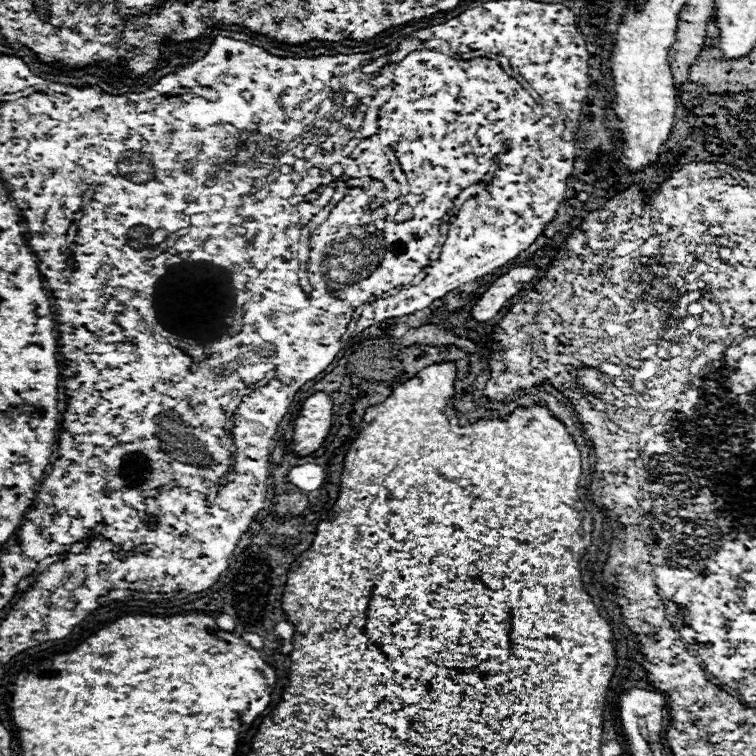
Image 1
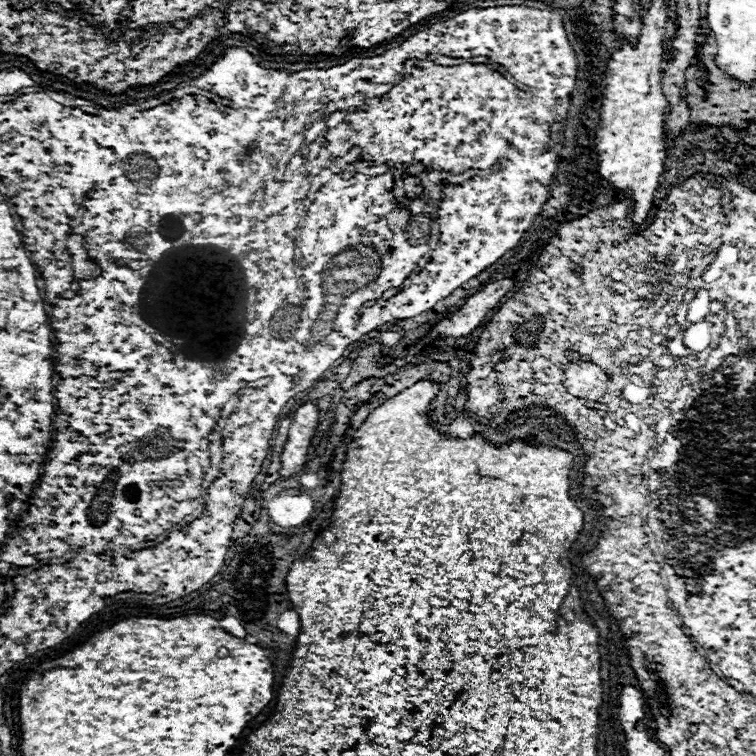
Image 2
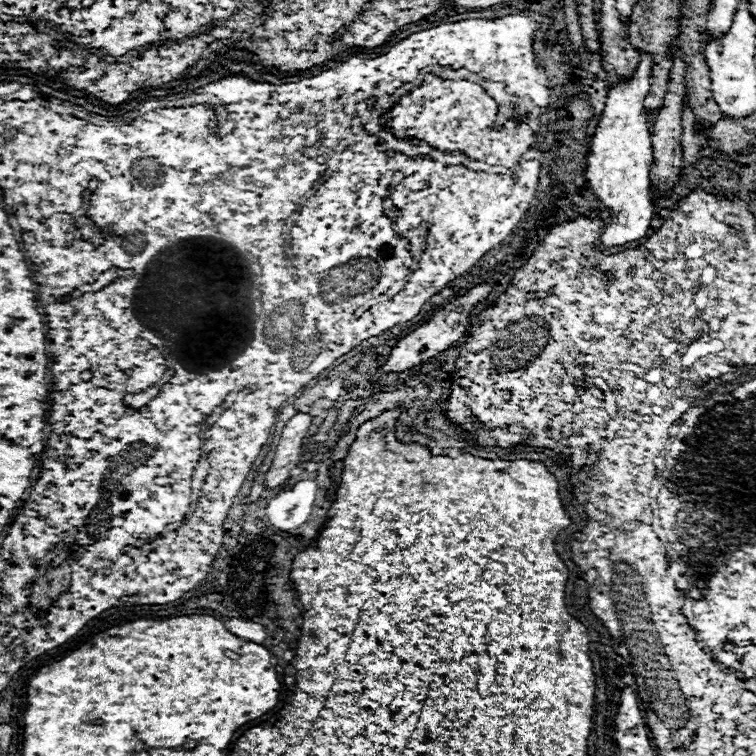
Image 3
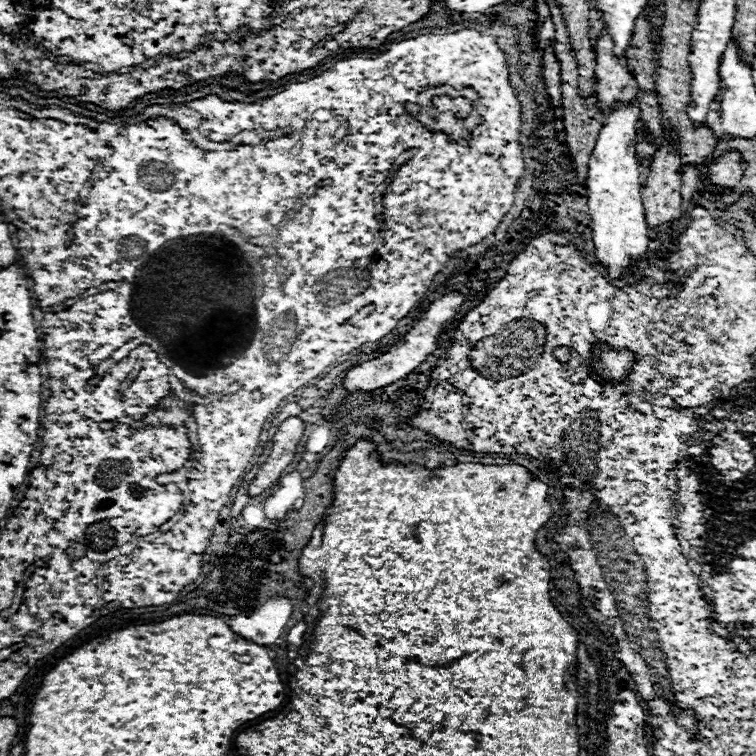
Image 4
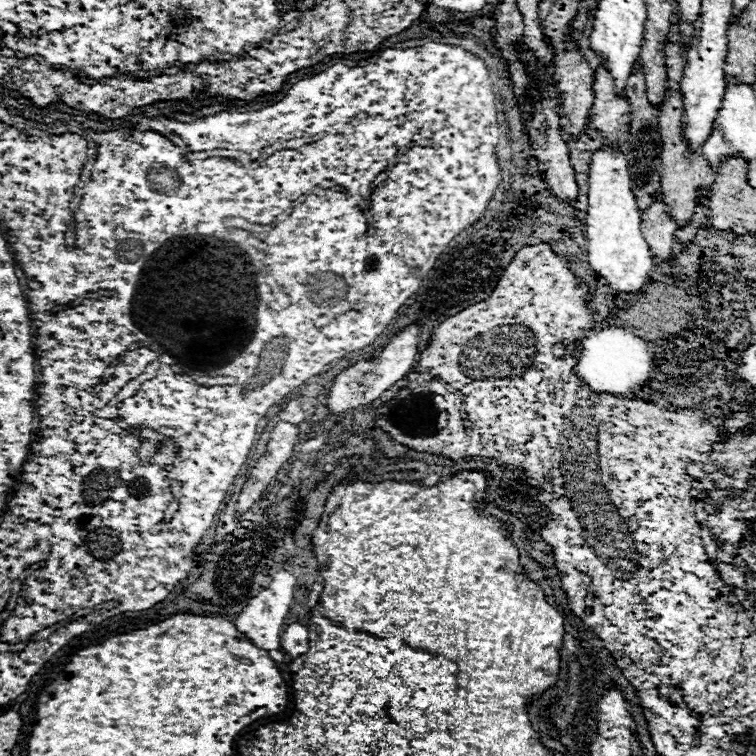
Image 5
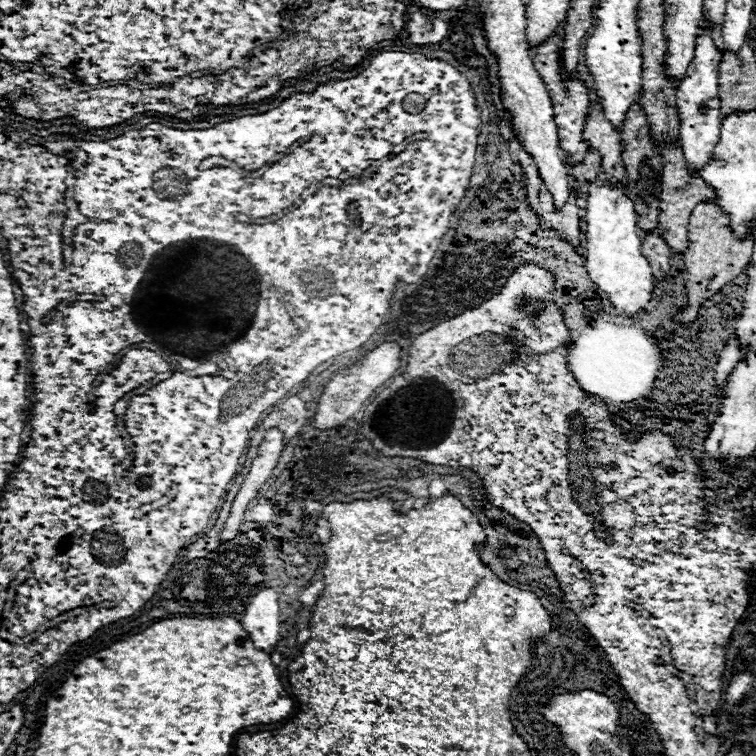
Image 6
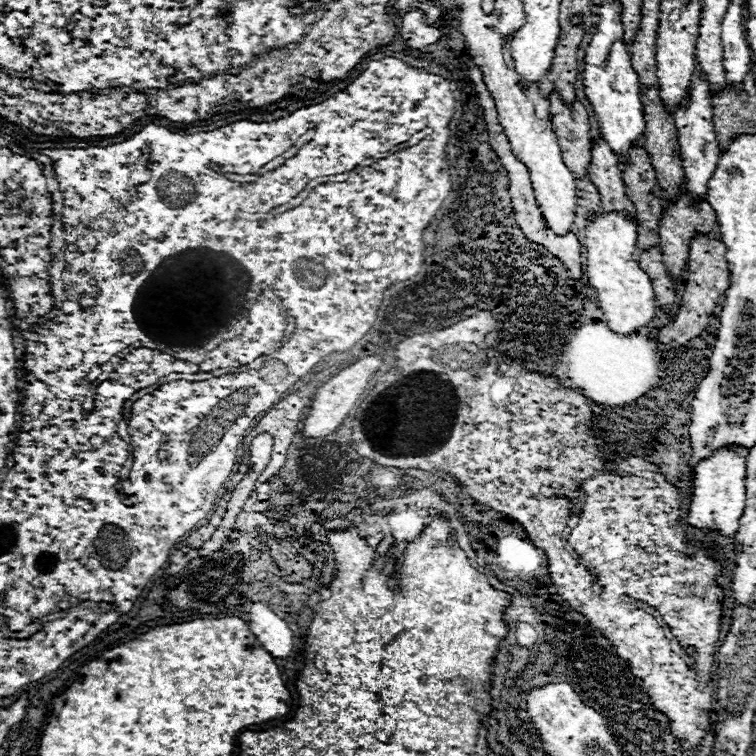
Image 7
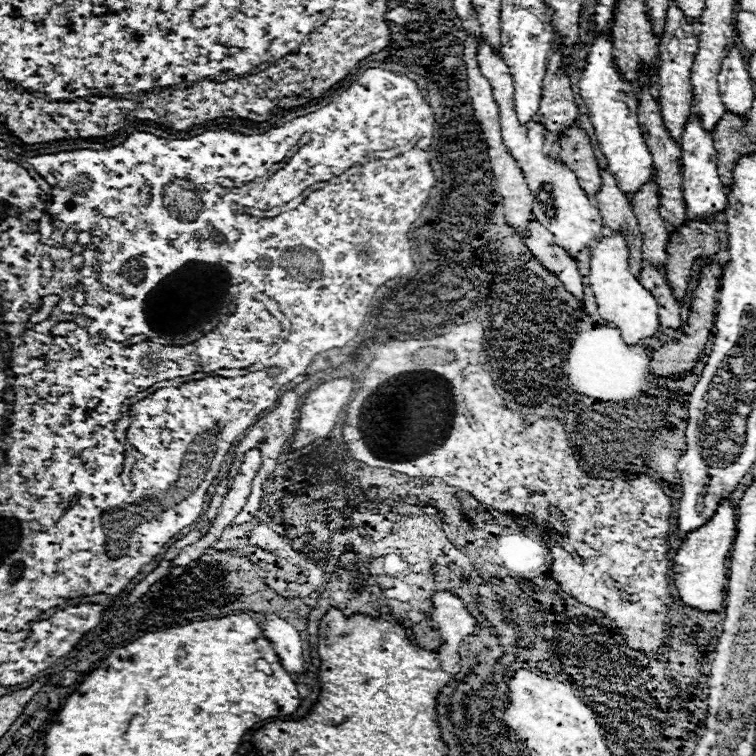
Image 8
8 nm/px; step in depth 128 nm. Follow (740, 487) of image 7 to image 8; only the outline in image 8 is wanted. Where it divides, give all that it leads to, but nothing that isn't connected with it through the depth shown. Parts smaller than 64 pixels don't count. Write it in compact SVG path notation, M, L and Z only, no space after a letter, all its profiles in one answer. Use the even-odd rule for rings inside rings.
M728 496L716 508L716 514L704 522L700 528L688 532L684 538L674 562L676 572L676 590L686 606L700 608L704 612L716 612L722 606L722 590L726 584L726 556L734 542L736 534L736 504Z

